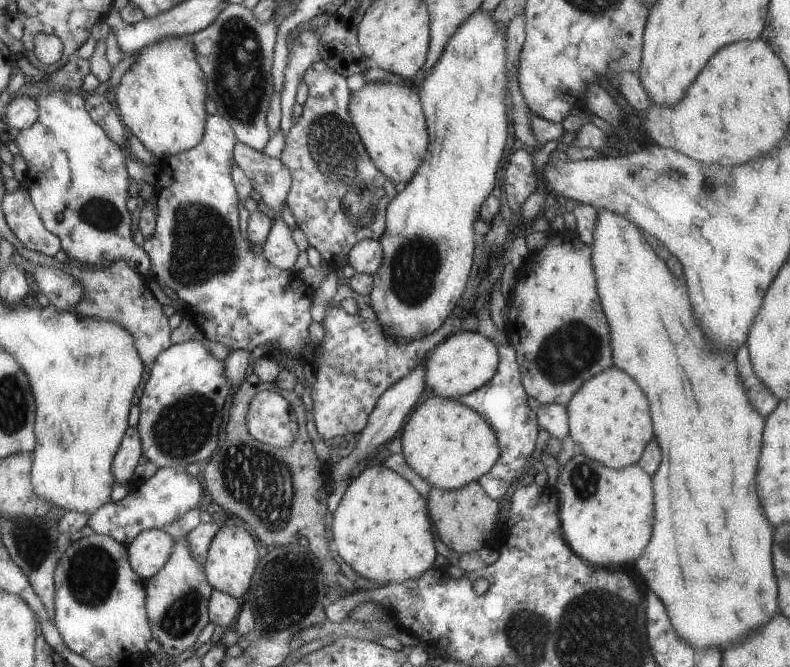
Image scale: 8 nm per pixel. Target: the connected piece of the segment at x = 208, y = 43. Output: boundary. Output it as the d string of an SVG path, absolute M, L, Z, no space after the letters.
M242 3L223 7L215 20L194 32L197 42L194 55L206 82L206 93L215 103L216 114L221 115L233 129L239 142L261 151L270 138L266 112L272 94L272 58L275 44L280 41L275 19L259 22Z

